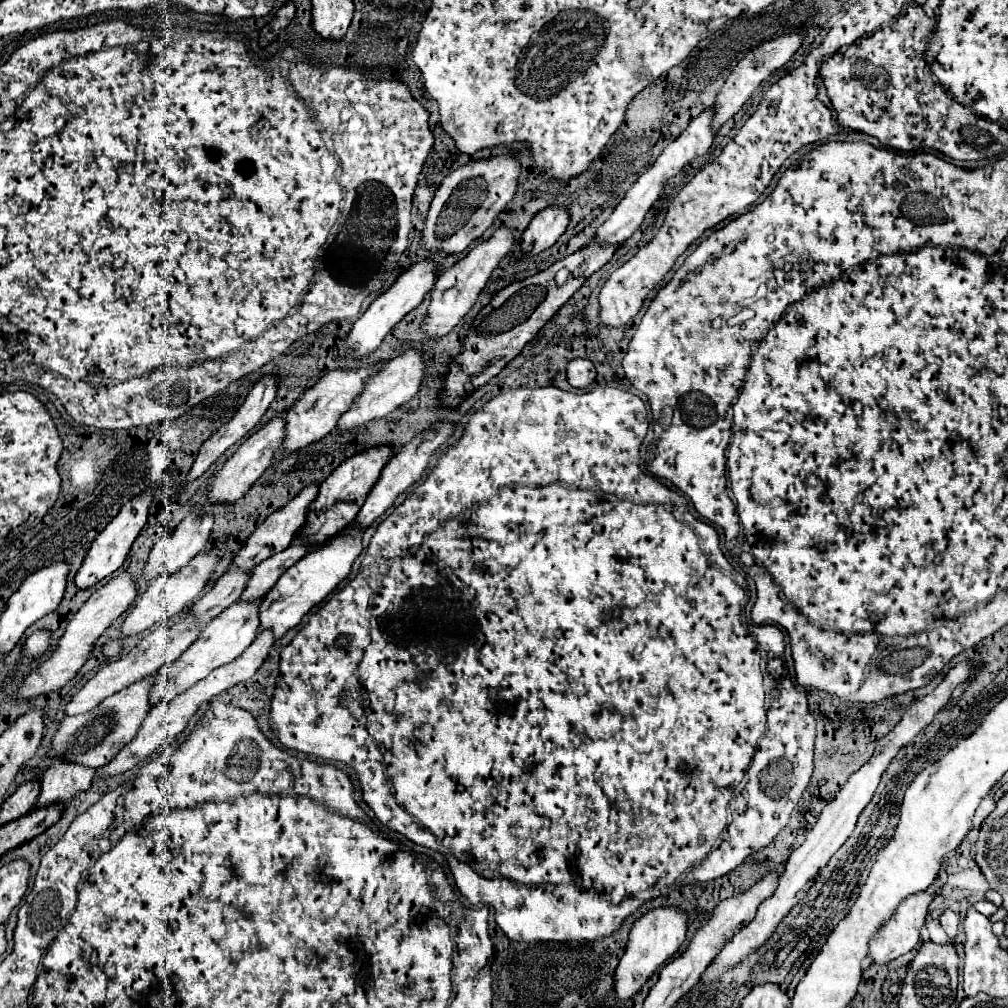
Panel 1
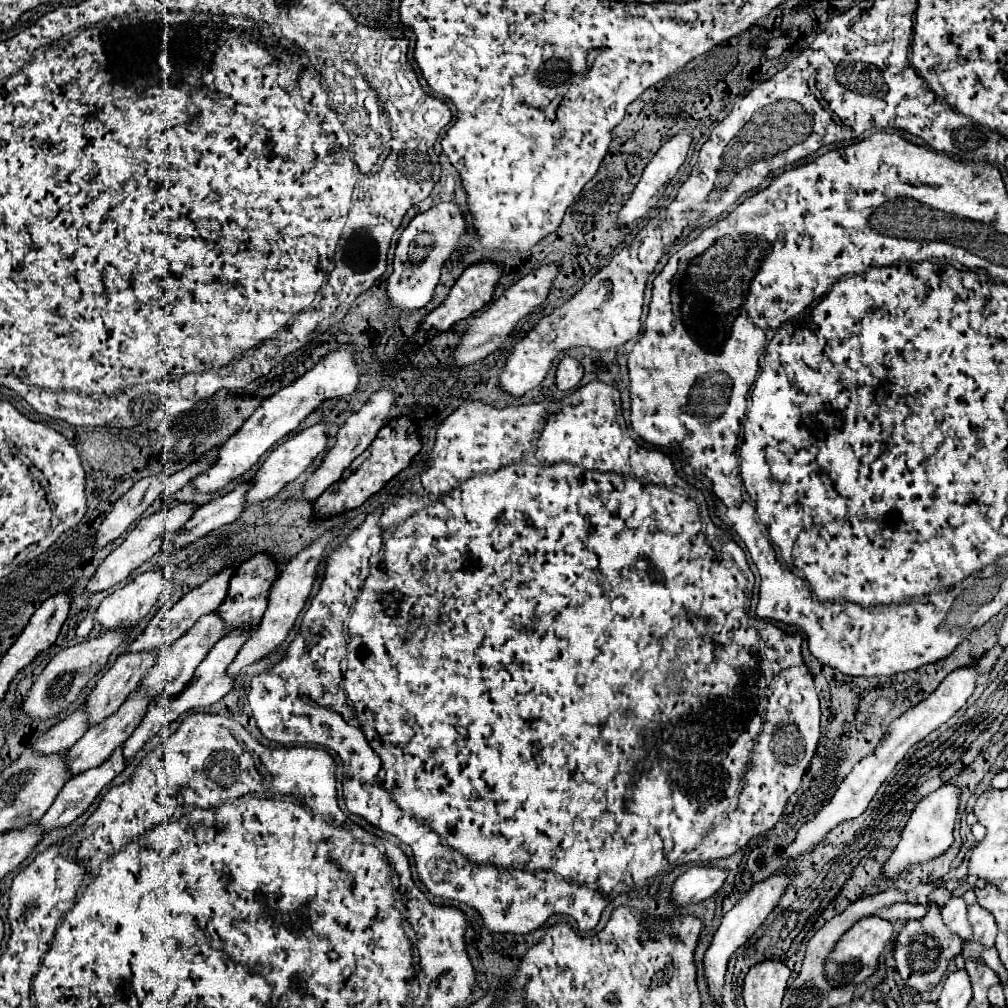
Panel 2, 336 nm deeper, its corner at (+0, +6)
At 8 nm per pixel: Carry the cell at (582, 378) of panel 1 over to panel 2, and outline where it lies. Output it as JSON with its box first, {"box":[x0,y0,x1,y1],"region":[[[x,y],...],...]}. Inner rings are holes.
{"box":[556,356,584,390],"region":[[[564,356],[558,364],[558,370],[556,370],[556,388],[558,390],[576,388],[578,382],[582,380],[582,374],[584,374],[582,364],[570,356]]]}

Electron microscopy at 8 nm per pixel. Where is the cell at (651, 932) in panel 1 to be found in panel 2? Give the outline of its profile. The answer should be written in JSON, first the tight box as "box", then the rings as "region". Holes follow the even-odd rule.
{"box":[672,866,726,906],"region":[[[694,866],[686,870],[676,882],[672,890],[672,902],[678,906],[686,906],[692,902],[706,900],[716,894],[726,882],[726,870],[716,866]]]}

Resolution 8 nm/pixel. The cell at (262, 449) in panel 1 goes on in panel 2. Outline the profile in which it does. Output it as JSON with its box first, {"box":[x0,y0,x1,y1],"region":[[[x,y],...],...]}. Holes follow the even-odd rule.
{"box":[84,504,198,594],"region":[[[178,504],[178,506],[174,506],[172,510],[156,512],[156,514],[152,514],[150,518],[142,518],[142,520],[128,532],[128,536],[124,538],[124,542],[122,542],[116,550],[112,550],[112,552],[108,554],[108,558],[96,568],[96,572],[94,572],[94,576],[90,578],[90,582],[88,582],[88,586],[86,586],[84,592],[86,592],[86,594],[96,594],[96,592],[104,592],[104,590],[108,590],[108,588],[112,588],[112,586],[122,584],[140,564],[144,564],[146,560],[150,560],[150,558],[158,552],[158,548],[162,548],[162,540],[174,536],[174,532],[178,532],[178,530],[186,524],[186,520],[190,520],[190,516],[194,514],[196,508],[198,508],[198,506],[194,506],[194,504]]]}

